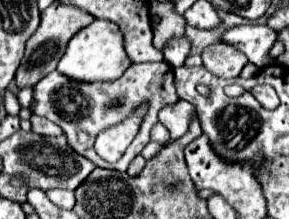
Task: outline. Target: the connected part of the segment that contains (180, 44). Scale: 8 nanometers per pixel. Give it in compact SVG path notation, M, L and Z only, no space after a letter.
M173 37L165 43L163 47L163 55L165 55L165 61L171 65L171 67L181 67L185 65L185 59L189 57L189 51L191 51L191 41L187 37Z

